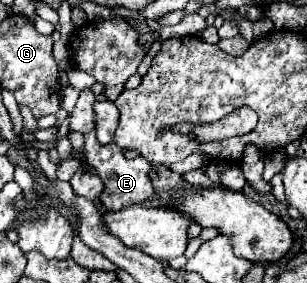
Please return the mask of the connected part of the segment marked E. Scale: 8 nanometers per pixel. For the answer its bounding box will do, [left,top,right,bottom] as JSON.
[83,132,153,212]

